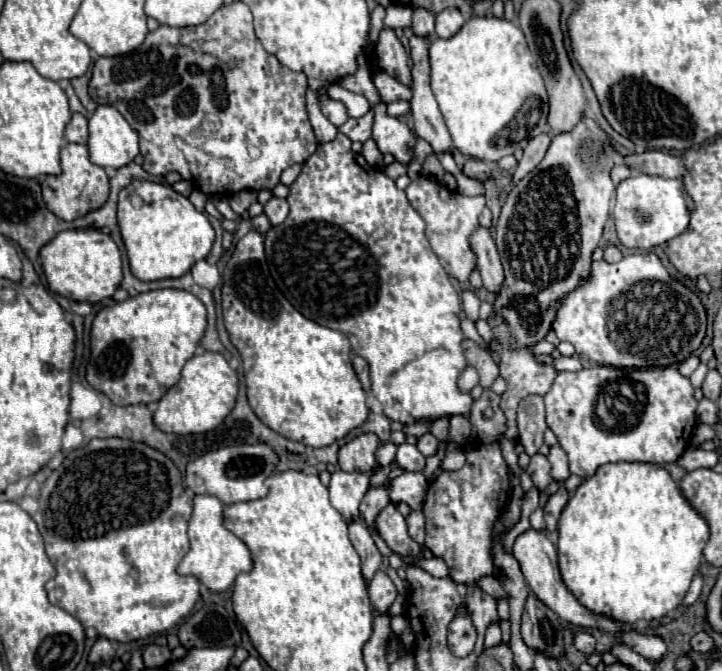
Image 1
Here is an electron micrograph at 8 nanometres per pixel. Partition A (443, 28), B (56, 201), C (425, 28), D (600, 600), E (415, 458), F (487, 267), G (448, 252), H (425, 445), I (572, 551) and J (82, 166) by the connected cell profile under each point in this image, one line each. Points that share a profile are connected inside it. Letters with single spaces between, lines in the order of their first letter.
A
B J
C
D I
E
F
G
H

